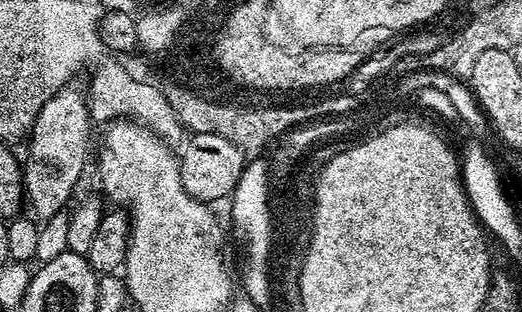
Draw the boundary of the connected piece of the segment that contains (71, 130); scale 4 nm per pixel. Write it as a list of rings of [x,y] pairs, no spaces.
[[[65,86],[47,100],[35,124],[28,135],[27,158],[24,158],[22,171],[24,174],[24,190],[28,206],[39,221],[45,221],[58,211],[67,207],[71,196],[86,164],[91,111],[87,101],[74,86]]]

